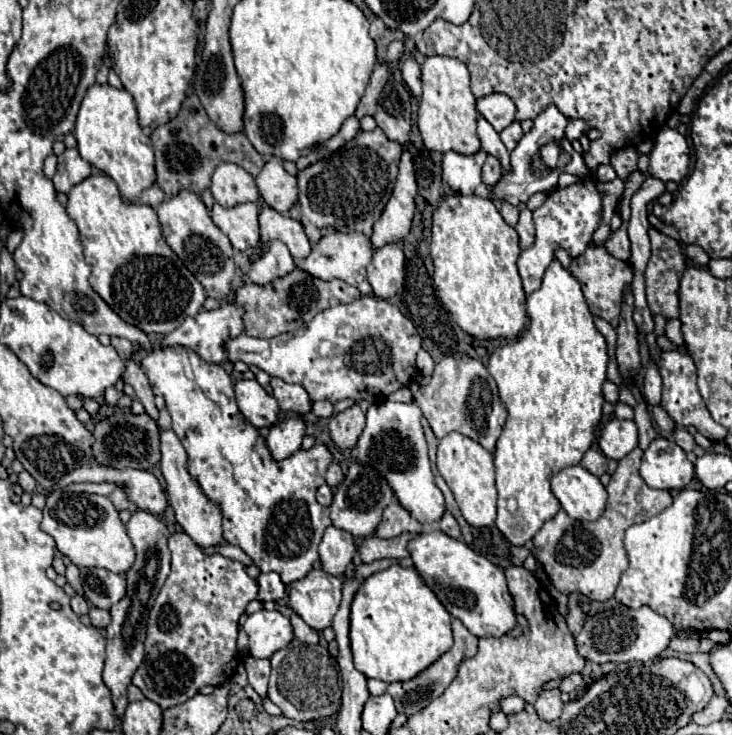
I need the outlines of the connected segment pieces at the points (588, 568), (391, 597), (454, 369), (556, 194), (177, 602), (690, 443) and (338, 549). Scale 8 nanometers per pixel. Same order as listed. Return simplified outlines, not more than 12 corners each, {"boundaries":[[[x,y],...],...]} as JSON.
{"boundaries":[[[618,462],[606,512],[564,510],[534,536],[554,588],[606,602],[628,568],[624,532],[672,504]],[[414,566],[352,602],[354,666],[406,682],[452,646],[452,616]],[[444,356],[416,402],[438,440],[494,452],[508,416],[480,360]],[[594,180],[554,188],[522,250],[524,292],[540,288],[556,248],[580,256],[602,220]],[[172,534],[132,678],[162,710],[238,666],[242,562]],[[676,428],[674,440],[684,452],[692,452],[696,442],[686,428]],[[328,526],[320,542],[322,570],[342,576],[356,540]]]}

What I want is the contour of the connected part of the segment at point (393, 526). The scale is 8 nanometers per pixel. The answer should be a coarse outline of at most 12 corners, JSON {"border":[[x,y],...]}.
{"border":[[398,502],[384,510],[376,536],[420,532],[422,524]]}

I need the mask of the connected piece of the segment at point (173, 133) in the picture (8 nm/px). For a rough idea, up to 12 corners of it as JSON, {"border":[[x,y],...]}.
{"border":[[196,94],[158,126],[156,184],[200,196],[220,162],[264,166],[244,134],[224,134]]}

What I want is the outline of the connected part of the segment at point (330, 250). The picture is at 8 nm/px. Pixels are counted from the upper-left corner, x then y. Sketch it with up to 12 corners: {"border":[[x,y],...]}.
{"border":[[332,232],[298,268],[340,278],[364,296],[374,254],[364,234]]}

